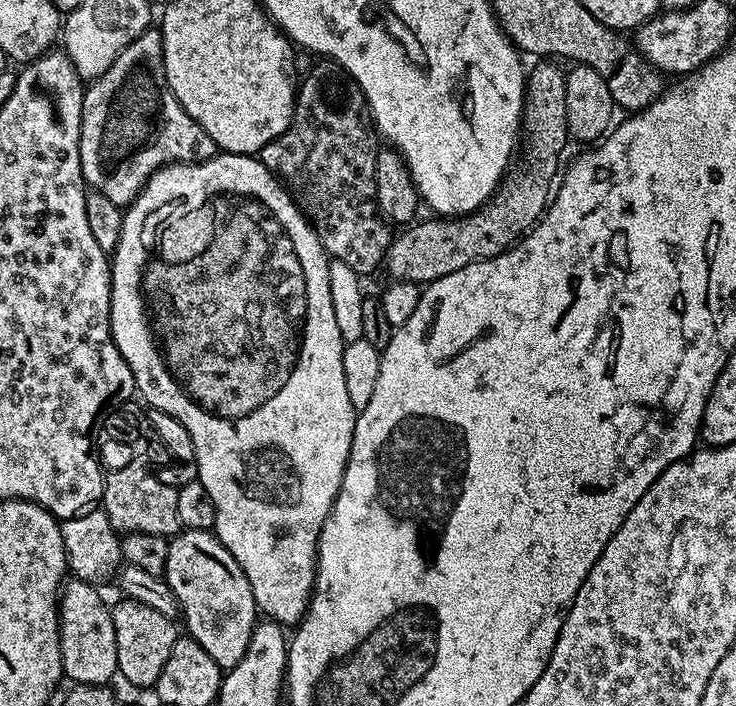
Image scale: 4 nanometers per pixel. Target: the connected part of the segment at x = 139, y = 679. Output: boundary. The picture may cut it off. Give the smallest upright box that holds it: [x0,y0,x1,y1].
[111,598,178,689]

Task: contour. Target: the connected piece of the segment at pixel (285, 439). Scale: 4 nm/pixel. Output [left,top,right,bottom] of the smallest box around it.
[110,152,358,626]

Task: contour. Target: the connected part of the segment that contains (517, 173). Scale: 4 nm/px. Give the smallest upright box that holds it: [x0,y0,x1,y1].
[383,58,569,286]

